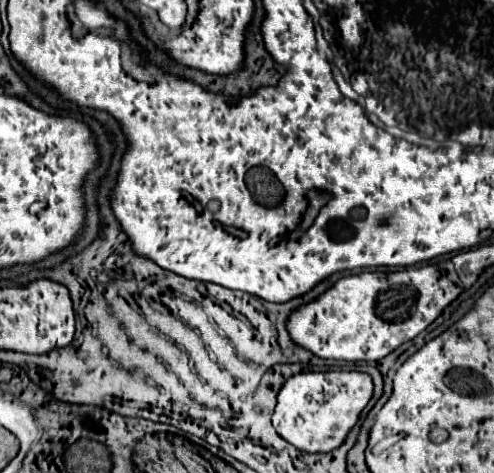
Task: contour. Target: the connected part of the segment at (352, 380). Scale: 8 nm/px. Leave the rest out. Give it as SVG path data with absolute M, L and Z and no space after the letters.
M358 371L292 375L276 397L272 425L282 439L306 453L328 453L340 447L372 397L372 379Z

